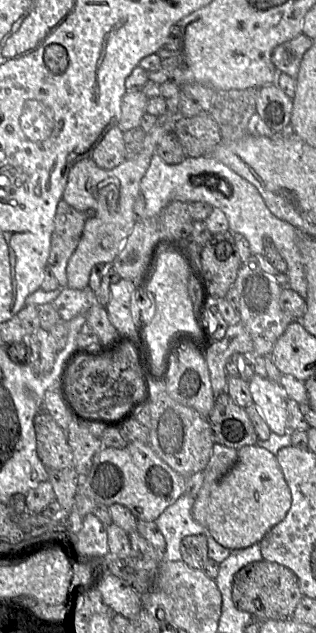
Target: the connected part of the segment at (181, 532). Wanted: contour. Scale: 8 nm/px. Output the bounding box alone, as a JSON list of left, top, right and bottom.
[154,493,206,560]

